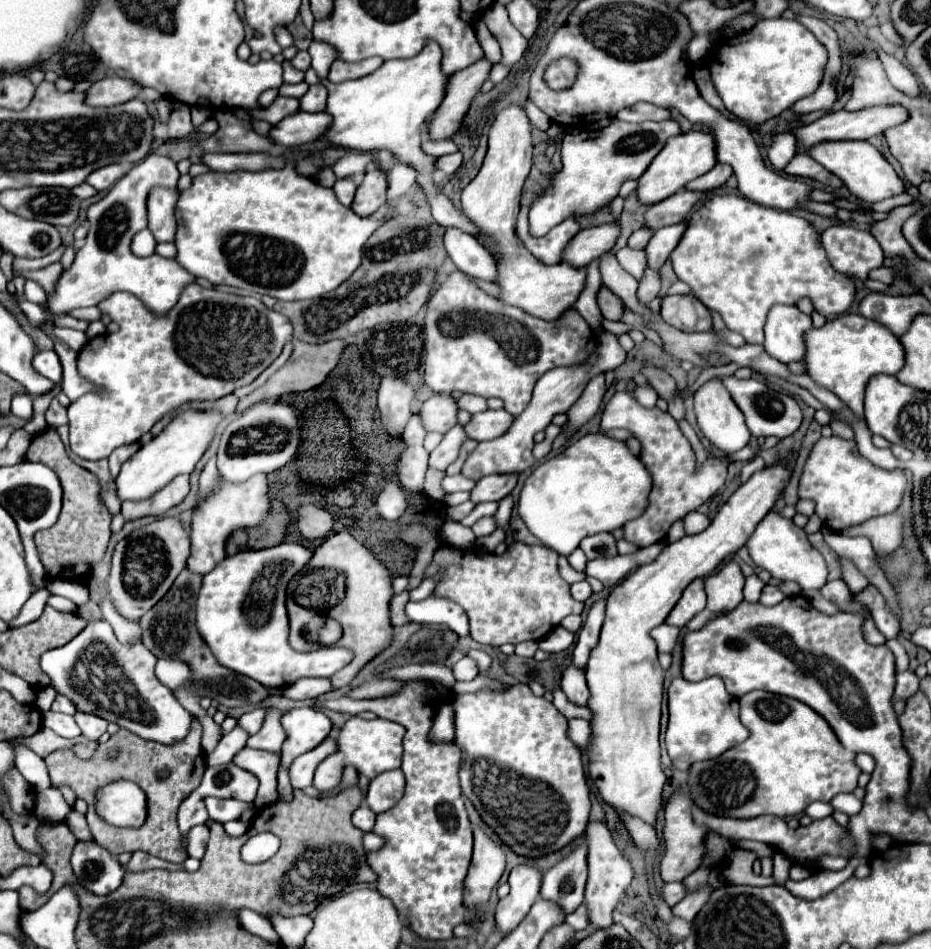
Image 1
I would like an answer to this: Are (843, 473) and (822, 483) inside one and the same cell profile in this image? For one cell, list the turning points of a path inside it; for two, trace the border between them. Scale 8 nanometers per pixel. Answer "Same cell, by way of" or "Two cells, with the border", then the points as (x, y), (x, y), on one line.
Same cell, by way of (832, 479)

